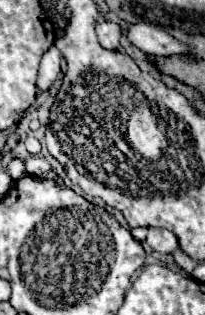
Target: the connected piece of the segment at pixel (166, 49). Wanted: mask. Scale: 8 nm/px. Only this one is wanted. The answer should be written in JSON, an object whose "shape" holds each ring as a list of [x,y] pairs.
{"shape":[[[136,23],[128,27],[128,39],[144,53],[154,57],[172,57],[172,55],[188,55],[188,49],[180,45],[174,37],[168,37],[162,29],[156,29],[148,23]]]}

